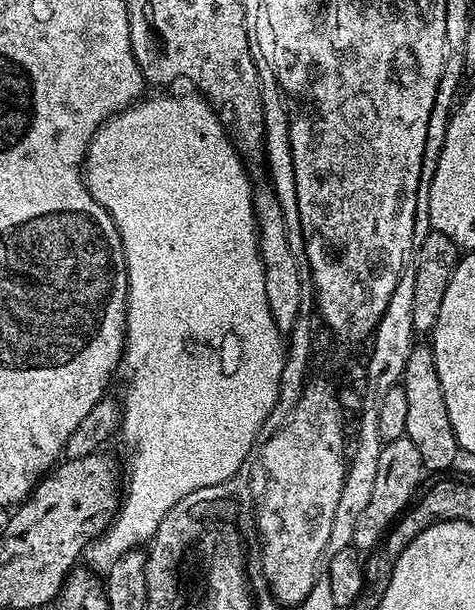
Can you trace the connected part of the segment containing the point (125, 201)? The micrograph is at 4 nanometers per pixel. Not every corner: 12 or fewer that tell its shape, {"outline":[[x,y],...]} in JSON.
{"outline":[[201,94],[90,138],[128,281],[106,573],[258,443],[288,358]]}

